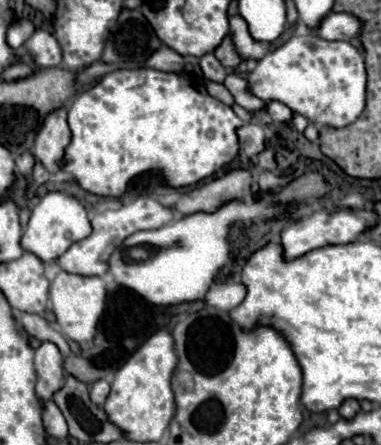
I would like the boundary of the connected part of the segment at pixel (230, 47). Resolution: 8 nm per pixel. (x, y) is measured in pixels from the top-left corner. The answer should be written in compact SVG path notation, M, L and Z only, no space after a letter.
M230 35L214 49L214 55L216 55L216 59L218 59L224 67L230 67L230 69L234 69L234 67L242 61L240 55L236 53L236 49L234 49L234 43L232 43L232 37L230 37Z

